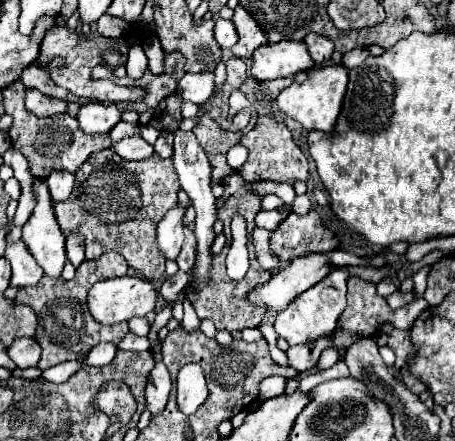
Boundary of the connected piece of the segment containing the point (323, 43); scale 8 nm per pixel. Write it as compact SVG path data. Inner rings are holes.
M308 34L304 38L304 42L306 42L306 46L310 50L310 56L312 56L312 60L314 60L316 66L320 66L320 64L324 64L324 62L330 60L330 56L334 52L332 40L328 40L322 34Z

